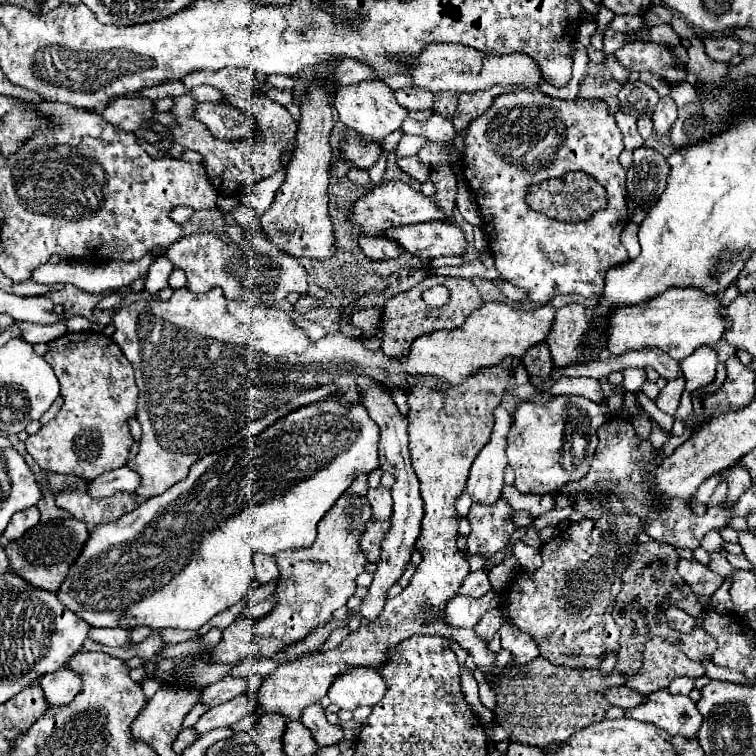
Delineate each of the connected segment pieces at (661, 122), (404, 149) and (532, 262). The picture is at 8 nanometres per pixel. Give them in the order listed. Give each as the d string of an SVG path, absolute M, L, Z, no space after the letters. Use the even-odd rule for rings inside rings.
M670 96L662 98L662 104L656 106L654 116L652 116L652 120L654 120L654 130L656 130L658 134L668 132L668 130L672 128L672 124L676 122L676 118L678 118L678 106L676 106L676 102L674 102Z
M406 136L404 144L396 146L396 154L402 156L416 156L420 152L420 148L424 148L428 144L428 138L424 136Z
M518 90L500 94L492 100L490 108L474 118L466 130L458 132L464 144L464 178L468 188L474 192L488 232L488 246L492 250L496 270L516 288L526 290L528 300L536 304L548 304L558 294L580 294L584 298L600 296L604 288L604 272L628 260L628 252L620 242L620 234L628 224L628 196L626 196L626 170L620 166L618 156L624 150L620 128L610 114L608 104L602 98L576 98L558 100L542 92ZM582 170L594 176L604 188L608 206L596 212L586 222L558 222L532 210L526 202L528 188L548 178L564 176L566 172Z

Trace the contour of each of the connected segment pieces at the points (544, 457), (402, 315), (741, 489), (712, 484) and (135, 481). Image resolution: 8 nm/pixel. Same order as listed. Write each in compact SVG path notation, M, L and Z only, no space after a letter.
M556 396L550 404L538 406L532 402L522 402L514 412L514 424L508 434L508 464L516 472L516 488L522 494L556 494L562 486L582 480L588 474L594 450L598 446L596 430L608 420L610 410L606 404L592 402L582 396Z
M440 276L440 284L446 284L450 290L450 302L442 308L428 308L426 302L422 300L422 288L412 288L408 292L394 294L392 298L386 300L384 304L384 314L382 314L382 324L384 324L384 338L382 338L382 350L390 360L400 360L410 354L412 342L428 332L442 330L442 328L458 328L464 324L464 320L474 312L476 308L482 306L482 296L480 290L472 284L472 280L466 278L454 278L454 276Z
M734 462L734 466L720 472L718 476L720 482L726 482L728 486L728 502L736 502L752 486L752 476L740 462Z
M712 476L712 478L708 478L700 488L698 488L698 492L696 492L696 496L694 496L694 500L698 500L698 502L702 502L702 504L708 504L708 500L710 500L710 496L712 496L712 492L716 490L716 486L718 486L718 476Z
M122 466L118 470L110 470L108 474L102 474L100 478L90 482L90 494L98 498L112 496L112 492L128 492L134 494L140 486L142 478L128 466Z

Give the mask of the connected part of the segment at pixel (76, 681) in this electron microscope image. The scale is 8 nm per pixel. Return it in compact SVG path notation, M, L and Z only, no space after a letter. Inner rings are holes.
M66 664L52 674L44 674L40 678L40 684L48 702L52 706L62 706L68 704L82 688L82 674Z

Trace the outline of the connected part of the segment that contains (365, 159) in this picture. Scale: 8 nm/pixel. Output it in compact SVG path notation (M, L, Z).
M348 136L344 142L342 142L342 150L346 154L346 160L356 166L356 168L372 168L376 164L376 160L380 158L382 154L382 148L380 144L376 142L370 142L370 140L364 140L364 138L358 138L358 136Z

